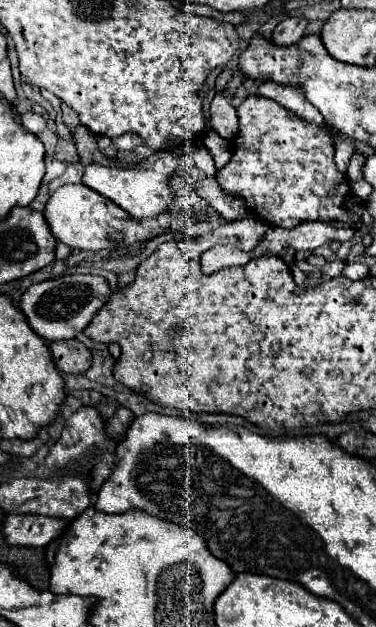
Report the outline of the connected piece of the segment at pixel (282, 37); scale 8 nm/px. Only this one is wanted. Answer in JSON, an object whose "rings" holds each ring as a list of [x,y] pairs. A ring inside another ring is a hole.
{"rings":[[[288,17],[284,21],[280,21],[276,25],[276,29],[272,31],[272,43],[274,45],[294,45],[304,37],[304,29],[306,29],[308,21],[304,17]]]}

